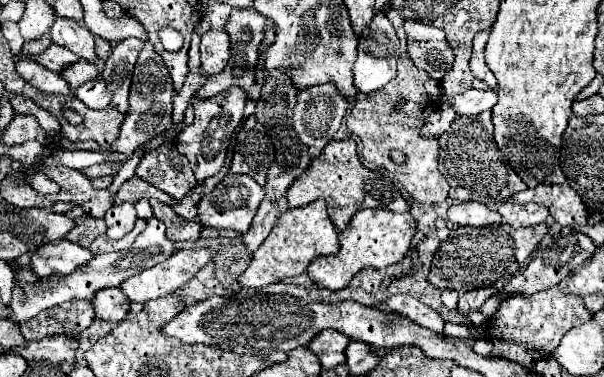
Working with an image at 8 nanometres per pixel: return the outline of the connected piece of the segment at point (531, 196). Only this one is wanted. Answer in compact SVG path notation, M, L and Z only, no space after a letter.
M540 184L516 194L512 200L544 204L552 218L564 226L580 226L588 222L588 208L568 184Z

